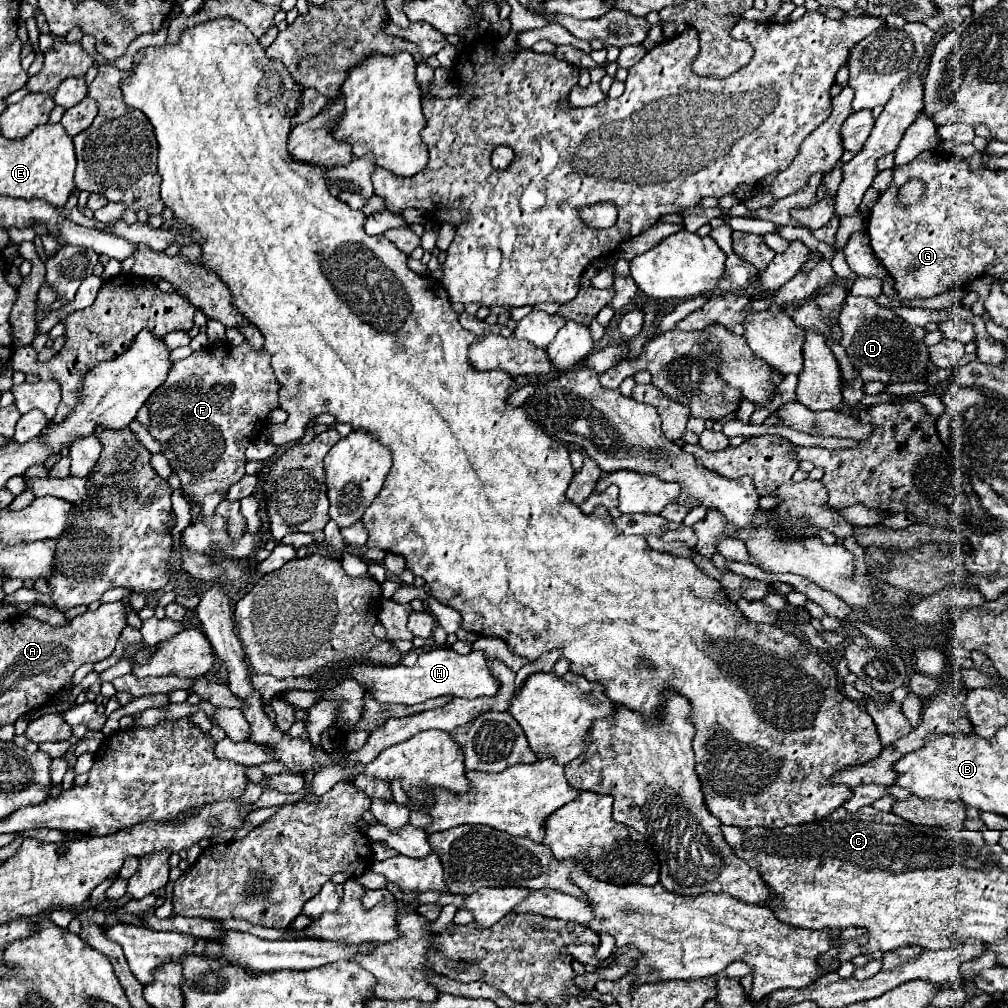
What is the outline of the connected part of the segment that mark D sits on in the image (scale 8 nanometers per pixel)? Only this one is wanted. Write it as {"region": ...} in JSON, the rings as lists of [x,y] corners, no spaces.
{"region":[[[848,294],[842,312],[838,316],[842,328],[842,340],[854,370],[860,372],[864,384],[880,380],[884,384],[896,382],[922,382],[928,372],[928,346],[924,344],[926,328],[914,326],[898,318],[894,312],[878,306],[872,298]]]}

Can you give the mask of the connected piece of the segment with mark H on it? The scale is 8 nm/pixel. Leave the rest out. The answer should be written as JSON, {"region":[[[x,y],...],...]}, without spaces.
{"region":[[[436,648],[418,656],[412,668],[404,664],[396,666],[374,666],[374,664],[354,664],[346,670],[346,678],[354,678],[360,684],[368,686],[368,692],[380,702],[388,704],[420,704],[428,698],[436,696],[460,696],[460,698],[478,698],[478,696],[494,696],[500,688],[496,676],[488,668],[488,658],[484,652],[456,654],[452,648]]]}

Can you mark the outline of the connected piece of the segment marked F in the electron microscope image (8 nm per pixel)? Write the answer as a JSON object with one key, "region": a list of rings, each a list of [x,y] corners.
{"region":[[[246,342],[240,346],[210,344],[198,352],[192,352],[188,358],[174,362],[164,384],[156,388],[156,392],[152,392],[152,396],[144,402],[144,408],[140,408],[136,420],[146,426],[154,440],[162,446],[164,456],[180,478],[186,502],[200,508],[198,516],[192,516],[192,524],[214,516],[214,510],[220,500],[226,498],[228,488],[246,474],[244,450],[266,428],[268,412],[278,408],[278,388],[280,384],[270,366],[268,350],[256,352]]]}

